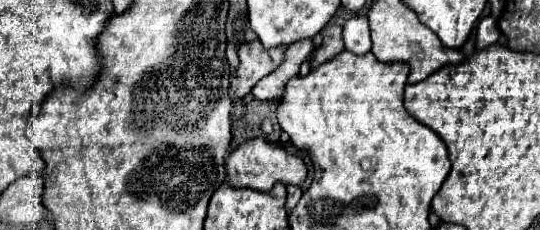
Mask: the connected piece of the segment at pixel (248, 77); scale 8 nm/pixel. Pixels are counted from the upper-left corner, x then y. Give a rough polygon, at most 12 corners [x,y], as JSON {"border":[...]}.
{"border":[[258,39],[238,49],[230,91],[246,97],[286,59],[286,47],[266,51]]}

